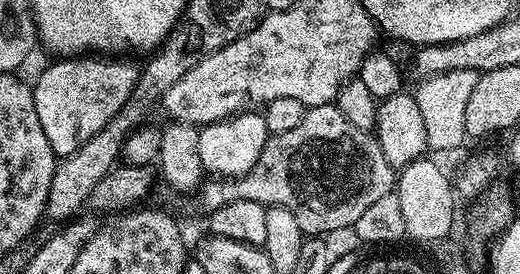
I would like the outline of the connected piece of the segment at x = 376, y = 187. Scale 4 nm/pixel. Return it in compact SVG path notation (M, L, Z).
M335 104L313 105L305 112L298 127L283 135L269 136L258 163L254 163L247 175L235 179L205 180L198 190L198 196L204 211L217 209L237 199L250 199L265 207L286 207L286 211L294 211L294 219L298 219L298 227L302 227L306 235L328 235L324 233L336 233L347 225L348 228L355 226L358 215L362 215L366 207L382 199L382 195L393 192L396 179L397 174L390 163L386 163L386 155L382 155L382 147L372 133L358 131L358 127L354 127L354 123L350 123L350 119L346 119Z

